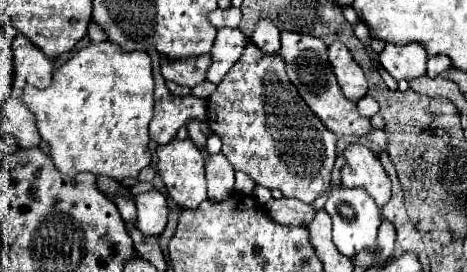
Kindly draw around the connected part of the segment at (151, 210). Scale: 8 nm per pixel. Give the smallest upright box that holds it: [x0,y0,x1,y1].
[135,190,167,236]

